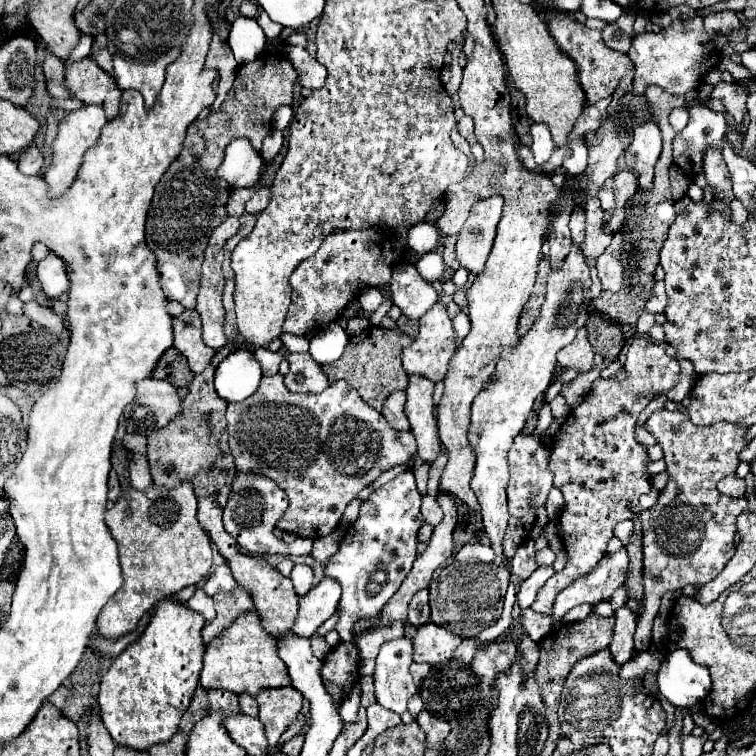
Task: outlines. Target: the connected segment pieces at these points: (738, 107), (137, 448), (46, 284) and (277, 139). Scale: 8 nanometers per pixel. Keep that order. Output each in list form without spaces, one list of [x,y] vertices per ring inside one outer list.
[[[720,82],[718,86],[714,86],[710,98],[712,100],[720,100],[726,108],[726,112],[736,120],[736,126],[742,124],[744,114],[746,114],[746,88],[742,84],[726,84]]]
[[[126,434],[124,436],[124,446],[132,452],[140,452],[146,454],[146,438],[138,436],[138,434]]]
[[[50,252],[44,260],[40,260],[36,274],[48,298],[58,300],[68,290],[68,274],[66,274],[64,260],[58,258],[56,254]]]
[[[273,129],[266,138],[264,138],[264,144],[262,144],[262,158],[266,162],[274,160],[274,156],[280,152],[282,148],[282,138],[284,138],[284,132],[282,130]]]

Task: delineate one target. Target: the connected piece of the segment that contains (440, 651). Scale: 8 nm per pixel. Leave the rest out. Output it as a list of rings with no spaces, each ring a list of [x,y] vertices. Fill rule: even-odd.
[[[428,622],[422,628],[418,628],[412,638],[414,662],[426,662],[430,666],[448,662],[460,642],[462,642],[460,636]]]

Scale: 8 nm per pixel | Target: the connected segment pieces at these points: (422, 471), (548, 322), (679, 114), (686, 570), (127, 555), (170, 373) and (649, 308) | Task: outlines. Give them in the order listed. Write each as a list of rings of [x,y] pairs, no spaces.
[[[422,464],[420,468],[416,468],[416,470],[414,470],[414,476],[416,476],[416,484],[418,484],[418,492],[420,492],[420,494],[426,494],[428,470],[430,470],[430,464]]]
[[[572,244],[570,256],[564,260],[562,270],[552,270],[548,276],[548,292],[540,310],[540,318],[532,324],[530,332],[520,338],[514,352],[506,352],[498,362],[494,380],[480,392],[472,404],[472,424],[468,440],[476,452],[476,470],[472,478],[472,488],[476,490],[480,502],[482,524],[490,546],[496,552],[494,564],[506,564],[502,554],[502,540],[508,526],[508,504],[506,504],[506,480],[510,478],[510,468],[506,464],[506,452],[514,436],[524,428],[526,418],[538,394],[542,394],[552,380],[556,368],[556,352],[570,344],[576,332],[584,326],[590,306],[590,268],[586,258],[578,254],[578,246]]]
[[[676,108],[672,114],[670,114],[670,124],[676,132],[684,130],[684,126],[688,124],[688,108]]]
[[[658,410],[648,418],[646,430],[654,434],[658,444],[662,444],[670,478],[664,492],[658,496],[658,502],[640,514],[644,534],[642,576],[646,608],[638,618],[634,640],[636,652],[648,650],[652,622],[666,592],[682,590],[688,584],[702,586],[722,572],[726,562],[736,552],[736,518],[748,506],[746,498],[722,496],[716,490],[716,482],[728,474],[734,474],[740,464],[740,452],[750,442],[746,438],[746,426],[732,422],[696,426],[680,410]]]
[[[180,484],[178,488],[162,491],[162,497],[158,500],[150,500],[146,492],[130,490],[128,496],[120,496],[120,500],[114,504],[112,510],[106,512],[106,524],[110,528],[112,538],[118,544],[120,552],[120,566],[122,566],[122,578],[124,584],[122,588],[114,594],[114,598],[104,606],[100,612],[96,626],[98,634],[116,640],[128,632],[132,632],[138,624],[138,620],[164,596],[168,598],[170,594],[180,592],[186,586],[198,584],[202,578],[206,578],[212,570],[212,548],[210,548],[210,538],[208,534],[200,528],[196,520],[196,496],[192,484]]]
[[[176,348],[166,350],[162,360],[158,360],[158,368],[154,370],[154,378],[170,380],[174,386],[188,386],[190,380],[194,378],[192,370],[188,368],[188,362],[184,354],[180,354]]]
[[[660,280],[660,282],[656,282],[654,292],[650,294],[650,298],[648,298],[648,302],[646,302],[646,312],[662,314],[664,308],[666,308],[666,304],[668,304],[668,294],[666,294],[666,290],[664,290],[664,282]]]

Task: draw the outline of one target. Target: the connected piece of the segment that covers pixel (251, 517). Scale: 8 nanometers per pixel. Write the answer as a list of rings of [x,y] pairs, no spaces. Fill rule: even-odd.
[[[238,472],[230,500],[224,508],[224,528],[230,532],[238,546],[246,552],[256,552],[256,554],[310,554],[313,547],[313,540],[309,538],[297,537],[291,544],[284,544],[274,536],[274,526],[286,512],[288,500],[286,492],[278,488],[272,480],[266,480],[256,474],[244,474]]]

